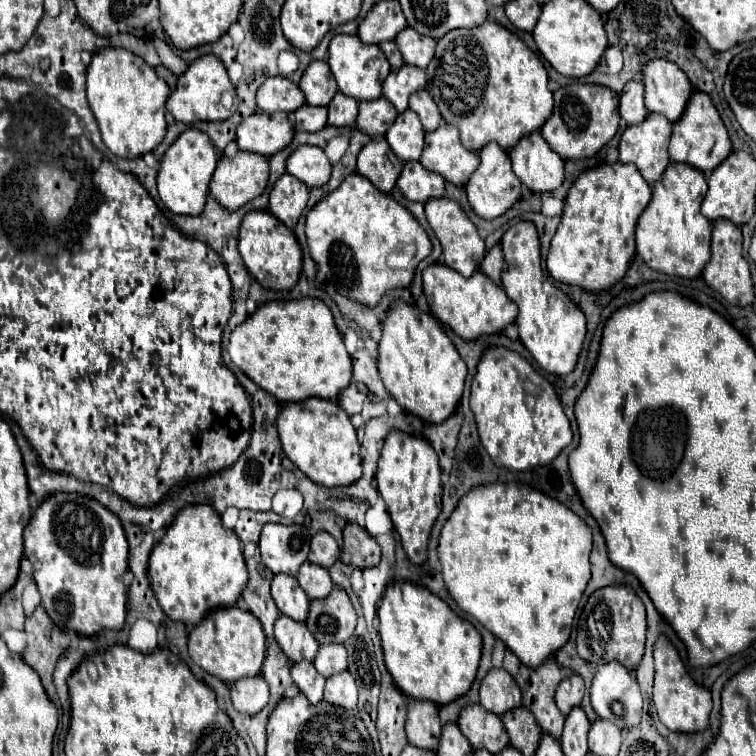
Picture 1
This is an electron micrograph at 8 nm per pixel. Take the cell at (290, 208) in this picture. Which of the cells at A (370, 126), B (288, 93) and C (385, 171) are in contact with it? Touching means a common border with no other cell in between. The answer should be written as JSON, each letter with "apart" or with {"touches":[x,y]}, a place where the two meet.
{"A":"apart","B":"apart","C":"apart"}

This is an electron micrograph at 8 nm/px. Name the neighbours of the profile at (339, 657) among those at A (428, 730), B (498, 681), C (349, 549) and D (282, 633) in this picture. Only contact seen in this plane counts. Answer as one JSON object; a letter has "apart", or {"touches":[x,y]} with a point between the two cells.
{"A":"apart","B":"apart","C":"apart","D":{"touches":[317,652]}}

